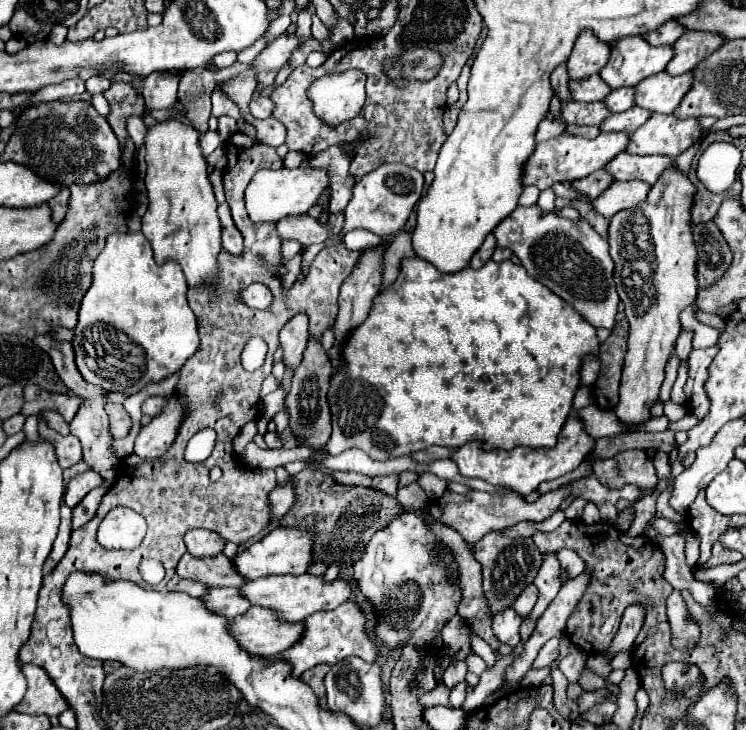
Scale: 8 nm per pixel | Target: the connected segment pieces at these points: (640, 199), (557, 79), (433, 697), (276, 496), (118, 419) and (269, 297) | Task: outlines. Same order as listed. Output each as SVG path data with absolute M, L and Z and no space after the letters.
M616 181L608 187L598 199L594 199L594 209L604 217L612 217L622 209L634 209L646 203L650 193L650 185L646 181Z
M558 65L558 69L554 69L550 81L552 81L552 87L554 87L556 97L558 97L562 103L572 101L570 89L568 89L568 81L570 81L570 79L568 79L568 73L566 73L566 65Z
M442 683L436 685L436 689L426 691L420 695L420 705L422 707L434 707L434 705L448 705L448 691L442 691Z
M292 477L290 481L284 485L284 487L276 487L272 493L270 493L270 501L272 501L272 519L282 519L288 509L292 507L294 503L294 485L292 485Z
M112 411L110 413L110 433L114 439L126 437L130 431L130 417L126 411Z
M252 283L244 289L242 301L254 309L268 309L274 301L274 295L270 293L270 289L264 283Z

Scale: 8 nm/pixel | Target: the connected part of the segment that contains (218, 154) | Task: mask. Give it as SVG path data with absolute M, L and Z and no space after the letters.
M216 149L214 153L210 153L208 157L206 157L206 161L208 161L208 165L214 165L214 169L224 169L224 165L226 165L226 151L224 149Z

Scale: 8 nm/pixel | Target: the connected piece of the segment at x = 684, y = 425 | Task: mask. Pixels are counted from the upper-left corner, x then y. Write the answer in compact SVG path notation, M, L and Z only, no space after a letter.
M688 413L684 419L680 419L680 423L676 421L676 425L670 425L670 429L674 429L674 431L690 431L698 421L702 421L702 417L696 417L694 413Z

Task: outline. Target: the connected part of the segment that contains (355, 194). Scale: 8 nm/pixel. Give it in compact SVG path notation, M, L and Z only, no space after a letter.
M400 163L382 165L380 169L374 169L372 173L356 181L352 189L352 199L344 209L344 227L336 238L326 242L326 246L342 240L347 232L354 229L368 229L380 237L396 235L398 231L402 231L410 211L420 201L422 193L424 193L424 177L416 169L400 165Z

